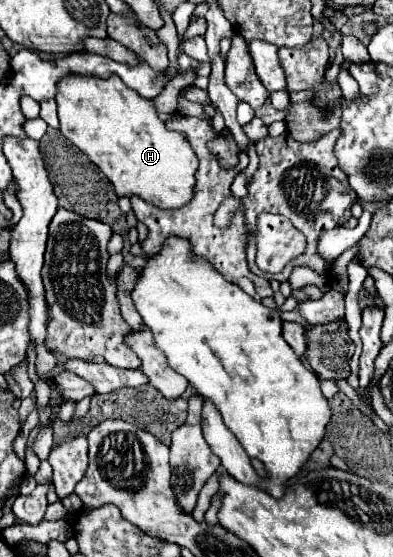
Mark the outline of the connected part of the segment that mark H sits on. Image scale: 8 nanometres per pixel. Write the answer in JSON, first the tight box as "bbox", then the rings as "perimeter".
{"bbox":[58,75,198,209],"perimeter":[[[68,75],[58,83],[58,117],[60,117],[60,133],[74,143],[88,159],[108,177],[114,185],[118,197],[142,197],[144,201],[160,207],[160,209],[180,209],[192,199],[196,187],[196,169],[198,159],[188,145],[188,139],[176,131],[168,131],[166,125],[158,119],[156,107],[150,99],[140,97],[136,91],[126,87],[120,77],[96,79],[82,75]]]}

